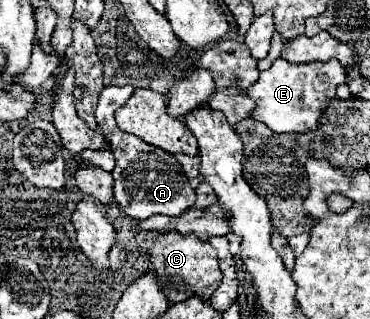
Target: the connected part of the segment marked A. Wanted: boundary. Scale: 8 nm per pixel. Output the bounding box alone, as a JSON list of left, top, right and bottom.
[95,86,195,220]

